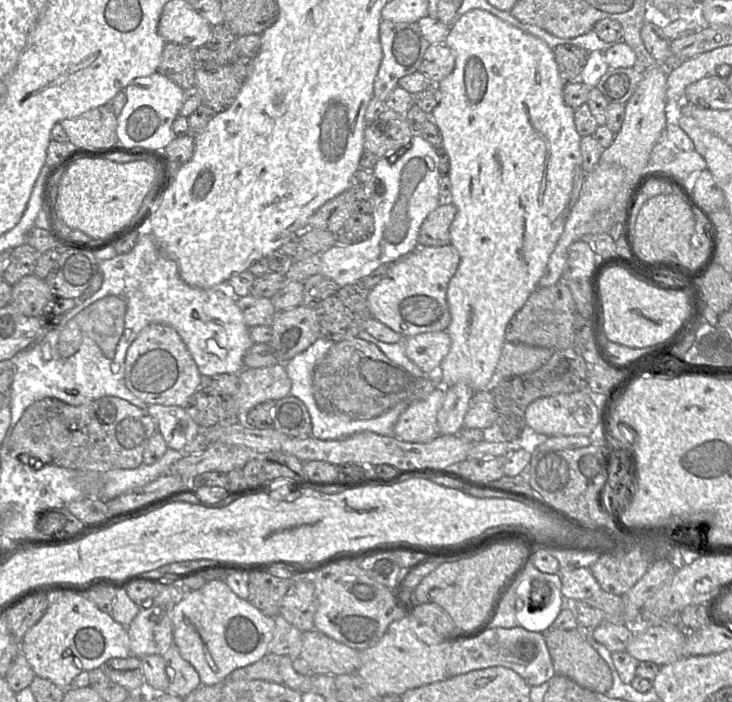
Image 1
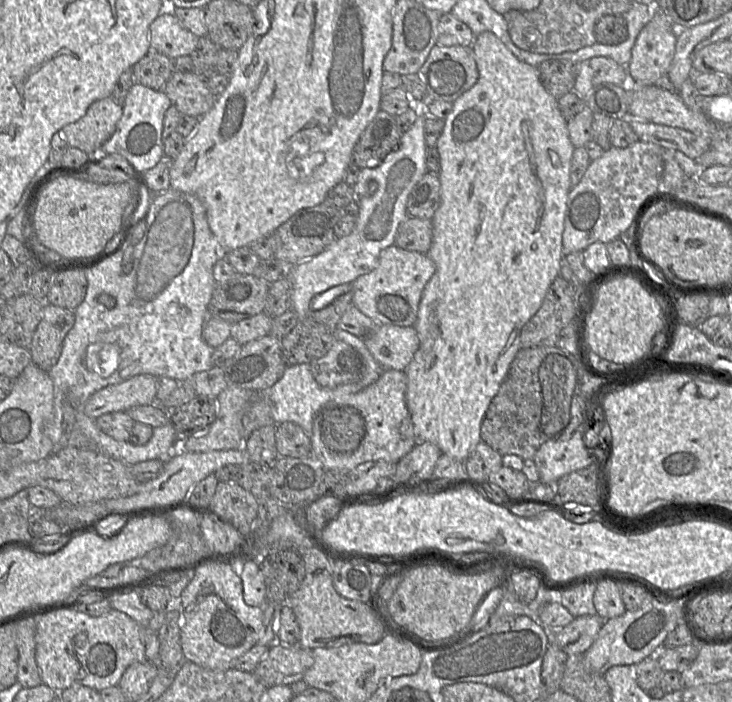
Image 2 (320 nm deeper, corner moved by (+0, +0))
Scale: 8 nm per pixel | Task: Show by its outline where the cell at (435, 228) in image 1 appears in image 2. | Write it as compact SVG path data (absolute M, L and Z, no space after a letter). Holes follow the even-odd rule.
M408 216L398 226L395 245L408 250L426 254L432 243L433 225L431 219Z

